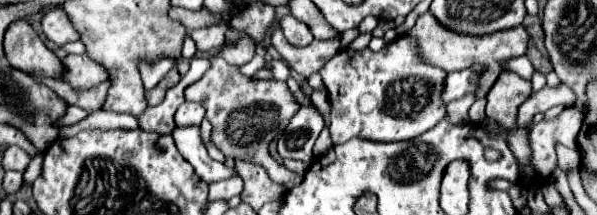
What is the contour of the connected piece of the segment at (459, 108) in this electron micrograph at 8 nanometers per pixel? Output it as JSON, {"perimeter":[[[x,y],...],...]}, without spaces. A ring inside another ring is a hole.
{"perimeter":[[[467,95],[467,97],[463,97],[463,99],[451,101],[451,103],[447,105],[447,119],[449,119],[453,125],[463,125],[463,123],[467,123],[467,121],[469,121],[467,111],[469,111],[469,107],[473,105],[473,101],[475,101],[473,95],[471,95],[471,97]]]}

